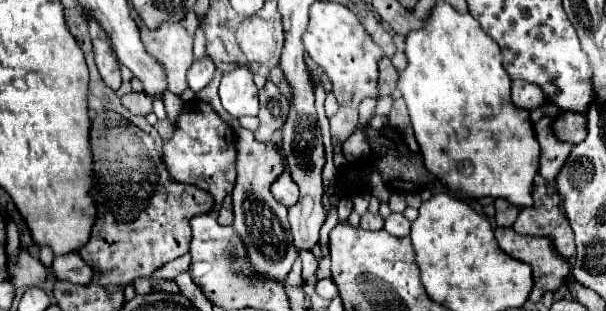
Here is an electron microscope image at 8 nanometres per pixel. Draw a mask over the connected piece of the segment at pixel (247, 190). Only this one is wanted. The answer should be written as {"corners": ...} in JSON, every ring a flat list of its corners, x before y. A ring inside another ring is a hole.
{"corners":[[240,128,238,130,238,142,236,142,236,186,232,192,234,200,234,230,242,238,246,246,246,258,252,264,252,268,260,274,266,276,268,280,282,282,294,260,296,260,296,246,292,242,290,234,290,224,288,224,288,208,276,202,270,194,272,182,284,172,284,156,280,148,274,142,258,142,250,130]]}

